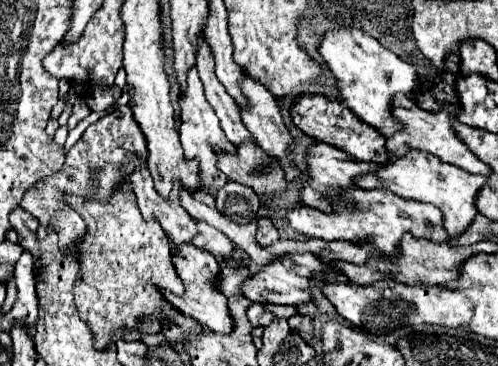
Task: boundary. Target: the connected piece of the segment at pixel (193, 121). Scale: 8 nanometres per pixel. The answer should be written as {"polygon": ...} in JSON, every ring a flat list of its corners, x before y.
{"polygon":[[192,68,188,72,188,86,186,90,180,94,180,108,182,108,182,126,180,126,180,140,184,146,184,154,186,158,196,158,200,160,200,178,202,178,202,190,208,194,214,194,218,188,222,188,228,178,216,168,216,160,218,156,214,154,212,146,220,146,226,152,232,152,232,142,226,142,226,136,222,134,222,128,218,126,218,118,212,110,212,106,206,102,204,98,204,90,202,90,202,82,198,78,196,68]]}

